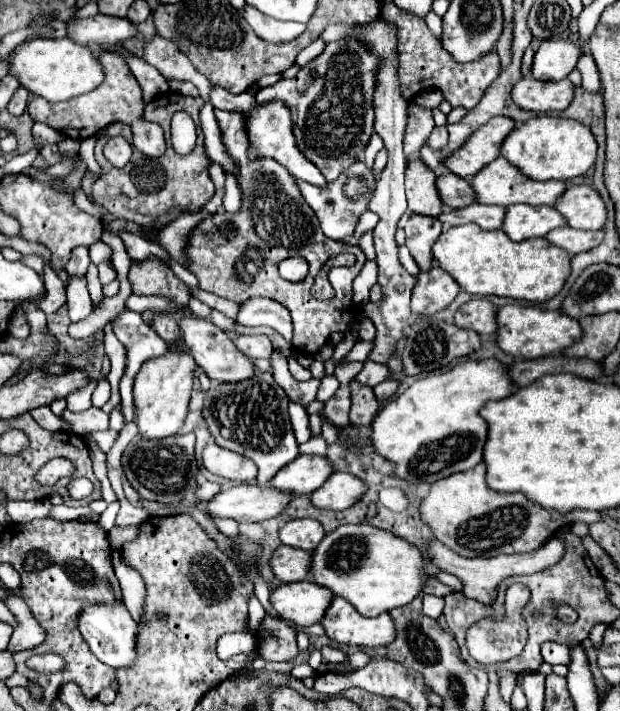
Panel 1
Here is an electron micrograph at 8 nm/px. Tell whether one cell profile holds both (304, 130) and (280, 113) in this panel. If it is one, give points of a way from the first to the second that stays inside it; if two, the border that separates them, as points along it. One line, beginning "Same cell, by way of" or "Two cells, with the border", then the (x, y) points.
Two cells, with the border (255, 94), (258, 103), (279, 99), (290, 107), (298, 149), (315, 166), (319, 166), (319, 170), (323, 172)

